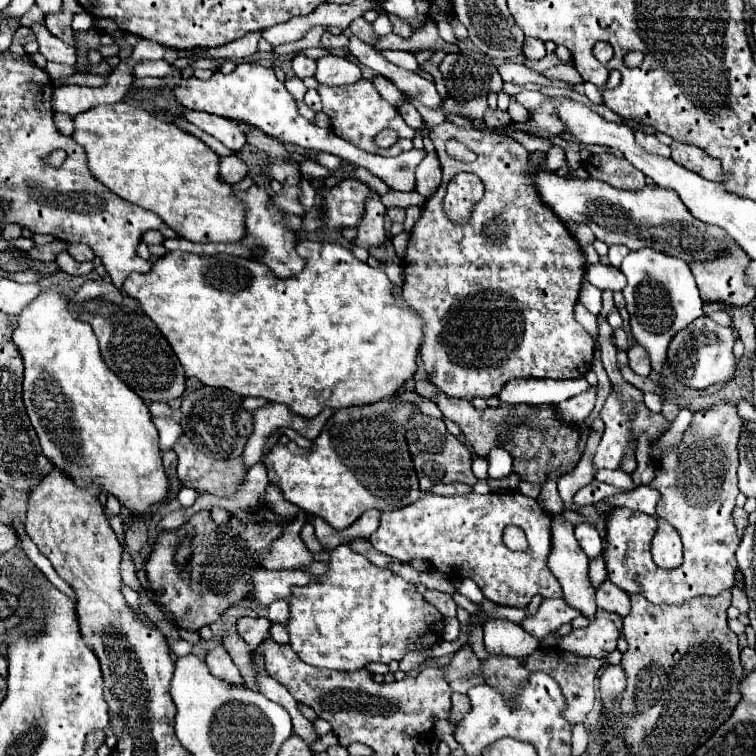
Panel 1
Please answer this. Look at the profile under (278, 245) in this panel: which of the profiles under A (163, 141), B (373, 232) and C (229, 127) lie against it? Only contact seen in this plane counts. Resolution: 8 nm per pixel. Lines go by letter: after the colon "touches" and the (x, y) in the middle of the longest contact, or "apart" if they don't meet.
A: touches (223, 242)
B: apart
C: apart

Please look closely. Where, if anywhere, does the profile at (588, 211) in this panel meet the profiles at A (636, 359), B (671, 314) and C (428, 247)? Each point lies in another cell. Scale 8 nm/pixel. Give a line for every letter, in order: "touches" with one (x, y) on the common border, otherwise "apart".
A: apart
B: touches (662, 251)
C: touches (538, 193)

